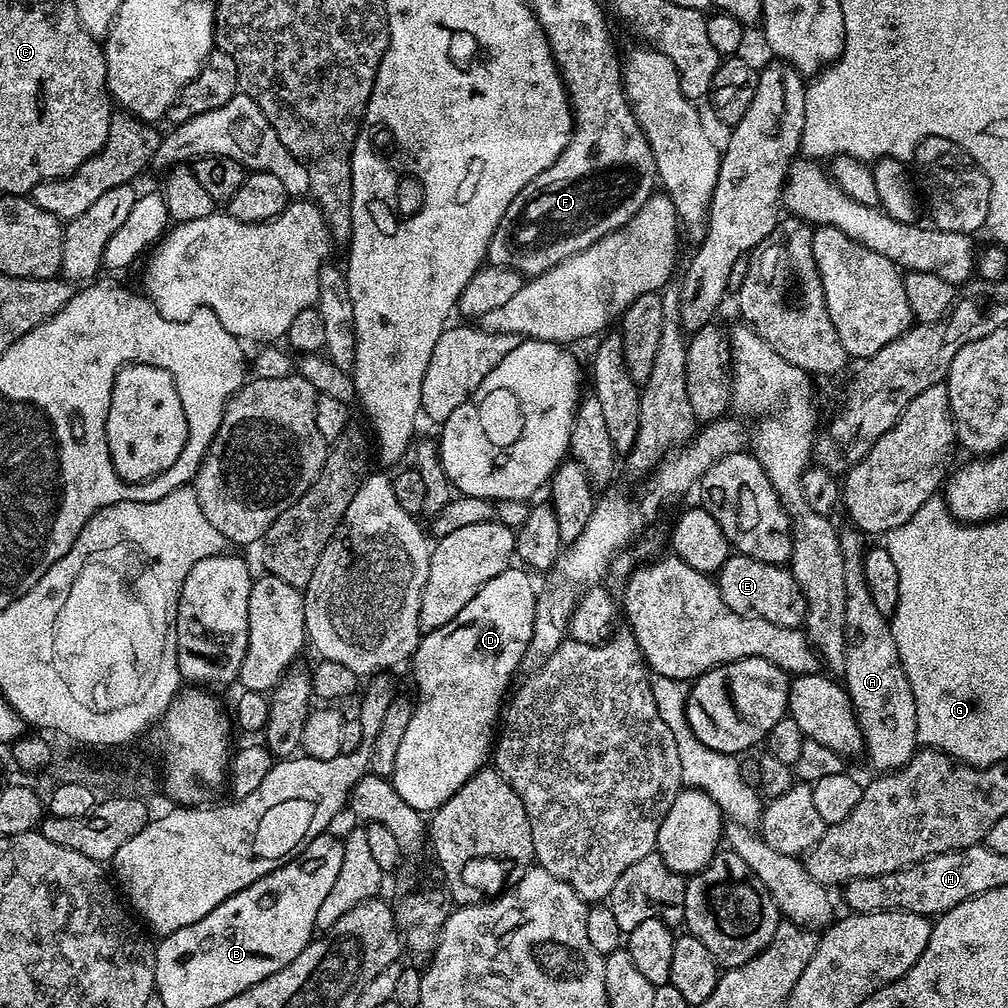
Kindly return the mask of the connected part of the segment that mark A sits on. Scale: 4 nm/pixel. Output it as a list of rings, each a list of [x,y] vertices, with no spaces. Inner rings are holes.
[[[851,531],[839,535],[846,588],[846,654],[842,683],[852,699],[852,709],[856,711],[856,721],[864,735],[866,757],[877,768],[875,771],[883,774],[903,768],[918,751],[916,703],[906,670],[902,670],[902,658],[898,658],[898,646],[894,646],[889,617],[878,614],[878,606],[874,606],[865,580],[863,537],[859,531]]]

